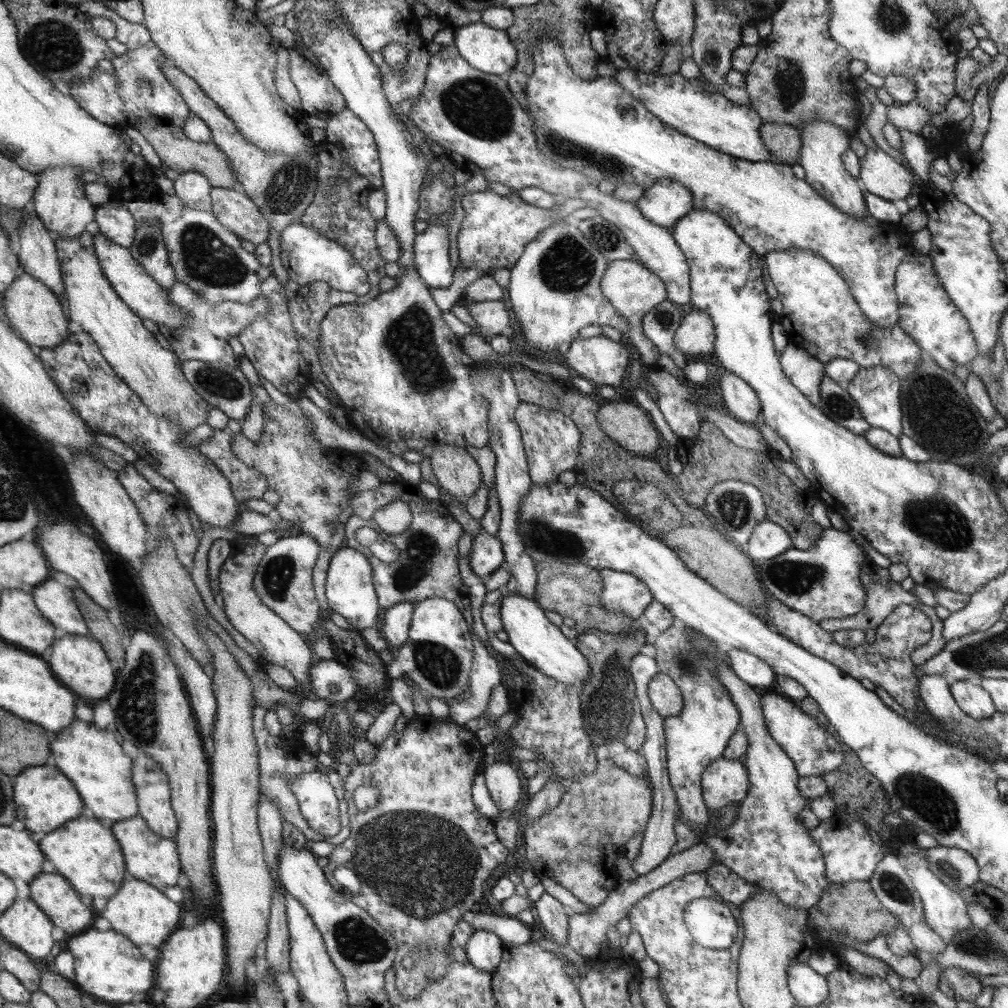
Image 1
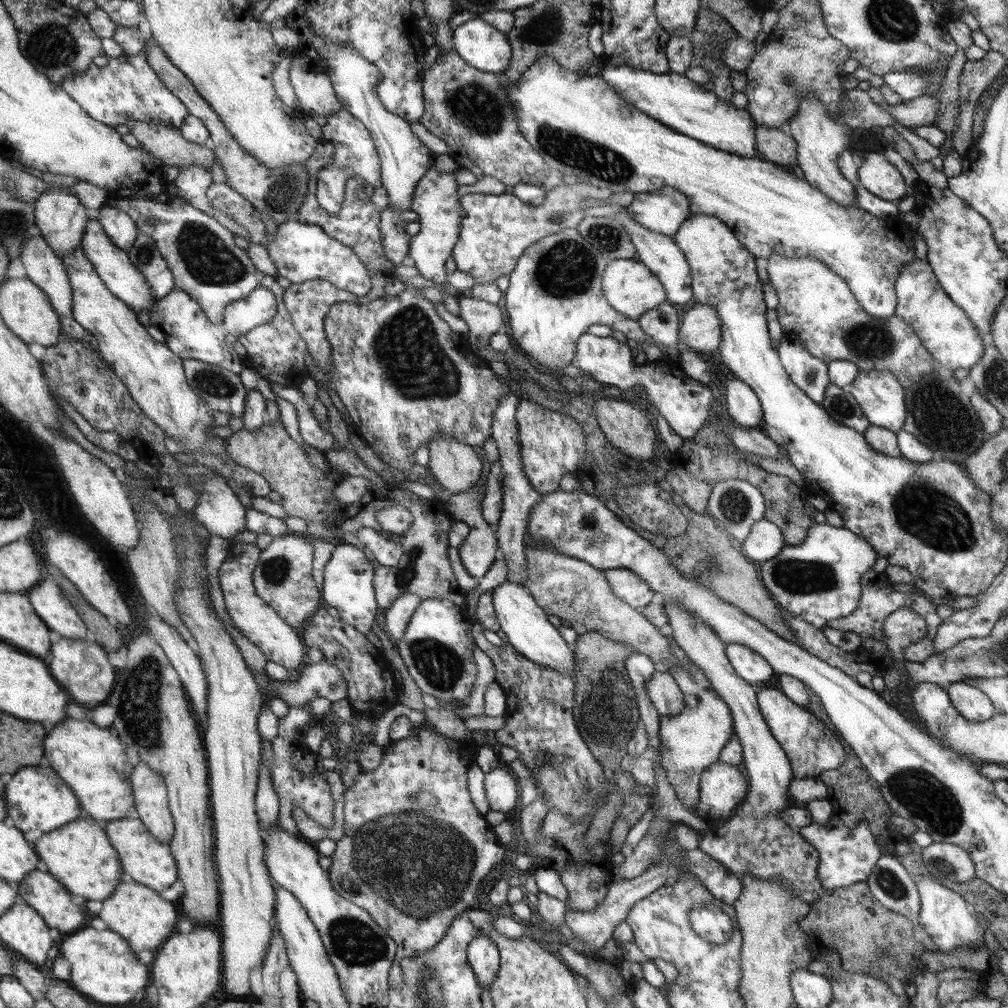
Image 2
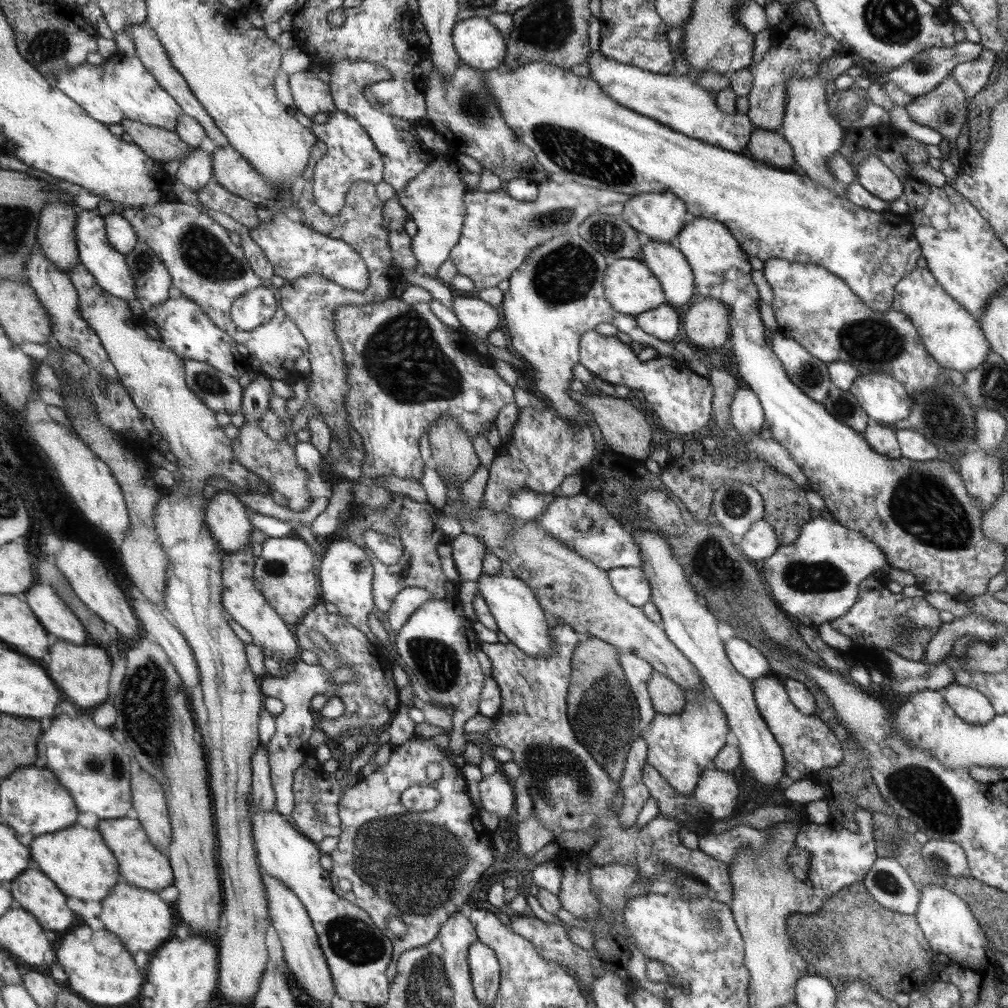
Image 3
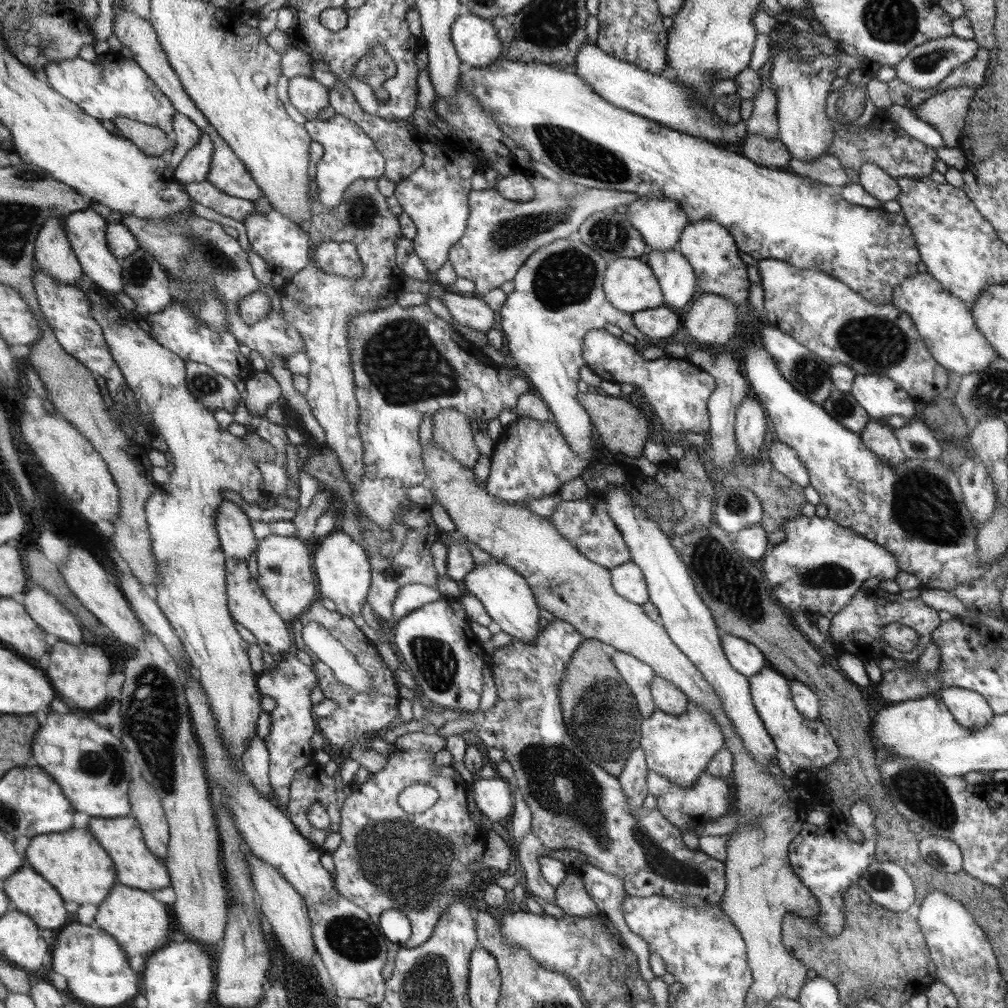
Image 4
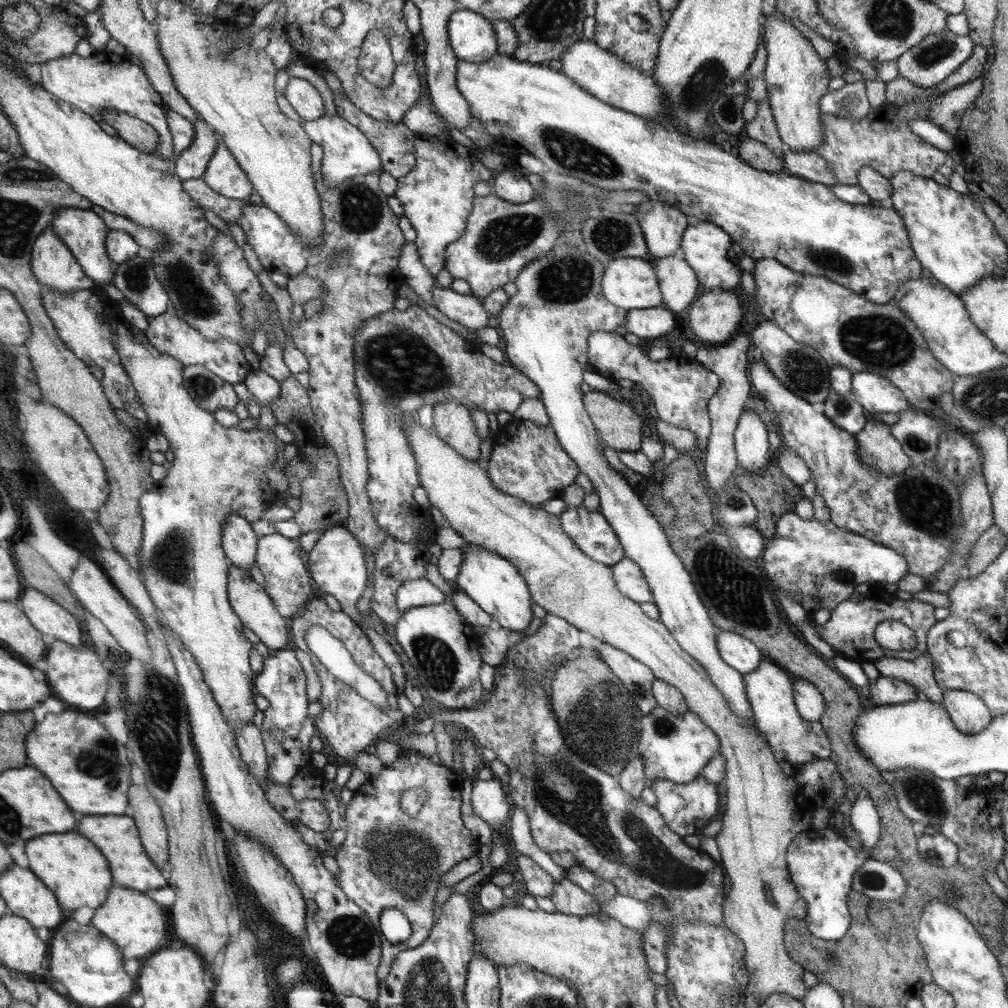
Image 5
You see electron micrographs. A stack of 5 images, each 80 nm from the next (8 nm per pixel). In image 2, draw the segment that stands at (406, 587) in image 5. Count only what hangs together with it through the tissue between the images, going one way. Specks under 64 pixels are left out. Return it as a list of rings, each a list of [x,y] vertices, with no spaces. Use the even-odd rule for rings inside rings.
[[[406,593],[400,595],[391,607],[387,609],[384,616],[384,628],[386,634],[400,644],[407,631],[408,624],[411,622],[411,616],[415,614],[415,610],[423,601],[421,596],[414,593]]]

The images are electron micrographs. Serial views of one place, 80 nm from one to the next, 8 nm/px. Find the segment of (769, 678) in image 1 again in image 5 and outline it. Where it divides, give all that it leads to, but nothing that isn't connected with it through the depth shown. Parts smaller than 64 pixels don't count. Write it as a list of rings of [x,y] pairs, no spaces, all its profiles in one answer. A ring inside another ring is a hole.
[[[720,630],[718,632],[719,655],[732,668],[747,675],[754,672],[765,654],[748,638]]]

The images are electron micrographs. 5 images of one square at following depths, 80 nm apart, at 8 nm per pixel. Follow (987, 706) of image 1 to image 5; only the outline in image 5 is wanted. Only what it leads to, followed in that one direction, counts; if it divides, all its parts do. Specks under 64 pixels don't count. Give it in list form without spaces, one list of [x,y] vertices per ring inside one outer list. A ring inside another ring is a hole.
[[[943,688],[941,704],[954,721],[956,730],[964,734],[982,732],[993,719],[986,703],[973,692]]]

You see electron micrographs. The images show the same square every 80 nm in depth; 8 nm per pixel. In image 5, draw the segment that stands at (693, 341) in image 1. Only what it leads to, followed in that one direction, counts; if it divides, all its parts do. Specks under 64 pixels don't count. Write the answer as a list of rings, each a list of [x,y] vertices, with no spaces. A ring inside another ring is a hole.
[[[720,289],[706,290],[692,304],[686,322],[691,331],[706,345],[722,345],[730,341],[742,320],[741,297]]]

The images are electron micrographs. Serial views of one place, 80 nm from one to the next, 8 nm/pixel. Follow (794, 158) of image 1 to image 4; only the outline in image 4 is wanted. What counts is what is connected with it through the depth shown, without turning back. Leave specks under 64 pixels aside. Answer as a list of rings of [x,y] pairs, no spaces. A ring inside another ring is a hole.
[[[748,135],[744,139],[742,156],[766,168],[789,170],[793,159],[790,152],[780,140],[768,140],[763,136]]]

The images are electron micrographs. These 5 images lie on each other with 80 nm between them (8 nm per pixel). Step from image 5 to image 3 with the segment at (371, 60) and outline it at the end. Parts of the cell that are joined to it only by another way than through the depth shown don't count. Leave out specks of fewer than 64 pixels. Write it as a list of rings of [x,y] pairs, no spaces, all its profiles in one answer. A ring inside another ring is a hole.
[[[346,61],[327,65],[320,63],[317,66],[324,66],[330,74],[329,85],[336,104],[335,110],[346,112],[348,116],[355,117],[374,141],[375,148],[382,154],[383,161],[386,162],[383,182],[394,187],[396,194],[398,191],[404,190],[414,178],[427,168],[428,163],[431,163],[432,156],[418,139],[415,132],[416,124],[380,112],[366,97],[368,87],[376,89],[383,87],[383,83],[392,78],[392,74],[386,70],[386,67],[372,61]]]

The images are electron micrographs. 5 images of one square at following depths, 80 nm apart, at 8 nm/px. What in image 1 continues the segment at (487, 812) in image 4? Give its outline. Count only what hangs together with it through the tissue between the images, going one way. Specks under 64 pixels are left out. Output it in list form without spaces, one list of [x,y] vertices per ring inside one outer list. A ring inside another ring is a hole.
[[[496,761],[483,768],[486,786],[496,806],[510,810],[522,798],[522,782],[518,770],[510,764]]]

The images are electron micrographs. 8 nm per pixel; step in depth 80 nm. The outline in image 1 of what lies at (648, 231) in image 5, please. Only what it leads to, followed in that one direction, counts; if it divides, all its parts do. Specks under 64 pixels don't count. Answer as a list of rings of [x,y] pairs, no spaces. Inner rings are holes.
[[[667,178],[660,179],[645,190],[635,203],[652,224],[658,224],[670,232],[695,207],[690,188],[686,188],[678,180]]]

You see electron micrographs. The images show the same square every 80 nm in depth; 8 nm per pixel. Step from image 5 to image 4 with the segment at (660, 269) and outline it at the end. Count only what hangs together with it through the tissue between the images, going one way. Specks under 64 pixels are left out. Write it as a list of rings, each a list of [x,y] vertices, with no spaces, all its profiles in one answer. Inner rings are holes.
[[[651,250],[644,256],[663,286],[666,306],[684,308],[696,294],[697,276],[690,261],[680,251]]]

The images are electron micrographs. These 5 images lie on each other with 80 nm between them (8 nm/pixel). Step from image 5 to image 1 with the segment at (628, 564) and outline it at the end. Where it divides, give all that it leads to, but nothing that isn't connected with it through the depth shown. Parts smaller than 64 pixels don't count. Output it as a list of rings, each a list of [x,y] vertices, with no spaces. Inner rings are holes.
[[[610,568],[597,571],[603,577],[603,604],[611,611],[637,619],[654,602],[654,594],[639,577]]]

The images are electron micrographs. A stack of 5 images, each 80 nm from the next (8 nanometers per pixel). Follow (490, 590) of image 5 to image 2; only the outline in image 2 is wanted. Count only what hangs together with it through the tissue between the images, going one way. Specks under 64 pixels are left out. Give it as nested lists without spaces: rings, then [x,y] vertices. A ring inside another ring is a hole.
[[[506,579],[502,584],[491,590],[491,597],[501,630],[506,633],[508,643],[510,643],[517,651],[520,651],[525,657],[528,657],[528,660],[536,661],[541,665],[548,665],[551,669],[561,673],[574,674],[574,649],[569,647],[568,642],[564,641],[563,634],[548,621],[547,611],[538,603],[532,592],[530,592],[526,586]]]

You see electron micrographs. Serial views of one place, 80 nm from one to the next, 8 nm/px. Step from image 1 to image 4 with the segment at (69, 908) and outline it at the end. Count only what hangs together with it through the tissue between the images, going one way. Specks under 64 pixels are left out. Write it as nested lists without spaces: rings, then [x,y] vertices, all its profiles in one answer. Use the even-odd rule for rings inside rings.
[[[20,867],[14,876],[5,880],[4,889],[17,910],[31,916],[40,928],[57,932],[70,922],[63,897],[32,867]]]

